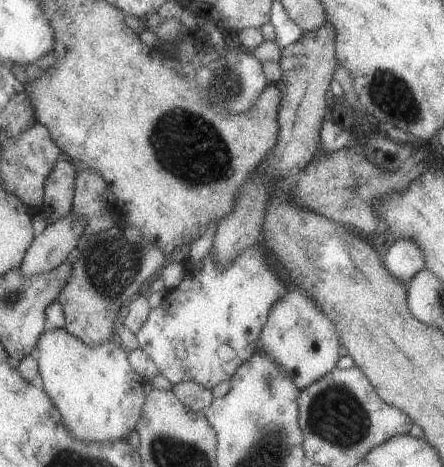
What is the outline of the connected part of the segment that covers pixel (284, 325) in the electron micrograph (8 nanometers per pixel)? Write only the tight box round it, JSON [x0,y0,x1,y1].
[257,290,340,391]

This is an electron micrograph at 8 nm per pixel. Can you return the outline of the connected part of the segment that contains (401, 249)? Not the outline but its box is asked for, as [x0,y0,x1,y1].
[383,239,423,284]

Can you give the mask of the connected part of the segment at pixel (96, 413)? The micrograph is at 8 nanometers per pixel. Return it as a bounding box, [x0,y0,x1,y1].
[34,328,146,442]

